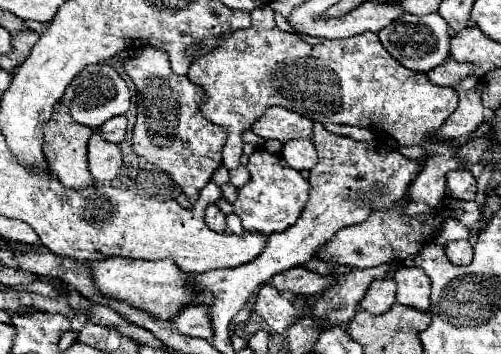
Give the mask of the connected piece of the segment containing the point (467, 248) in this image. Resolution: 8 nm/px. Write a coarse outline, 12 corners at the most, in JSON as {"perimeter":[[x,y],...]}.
{"perimeter":[[453,240],[445,256],[455,266],[467,266],[473,258],[469,240]]}

